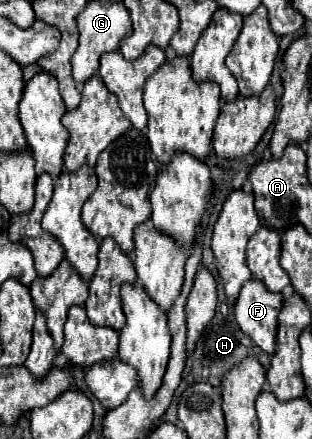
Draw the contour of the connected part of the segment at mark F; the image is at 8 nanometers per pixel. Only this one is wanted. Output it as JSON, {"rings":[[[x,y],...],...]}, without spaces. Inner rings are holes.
{"rings":[[[248,280],[236,300],[236,322],[238,326],[268,354],[276,352],[276,334],[278,334],[278,314],[284,308],[284,296],[274,294],[260,280]]]}

